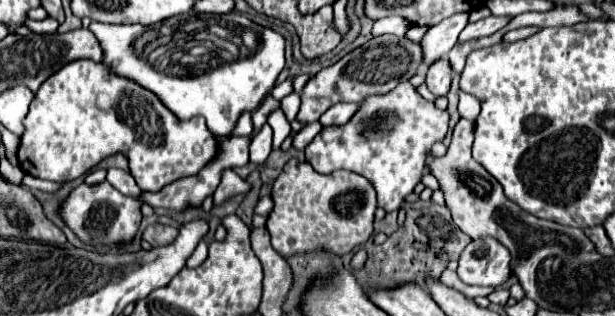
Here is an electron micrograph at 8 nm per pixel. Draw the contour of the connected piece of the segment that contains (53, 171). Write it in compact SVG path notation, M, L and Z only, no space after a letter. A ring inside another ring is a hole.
M74 60L74 62L66 64L66 66L62 66L62 68L60 68L54 76L50 76L50 78L42 84L42 88L36 92L36 96L34 96L34 100L32 100L32 104L30 104L30 112L28 112L28 116L24 118L24 132L22 132L22 136L20 136L20 148L18 148L18 154L20 154L20 168L22 168L26 174L34 176L34 178L44 178L44 180L52 180L52 182L64 184L64 182L70 182L70 180L80 178L80 176L86 174L90 168L94 168L100 160L104 160L106 156L118 154L118 152L122 152L122 154L130 160L130 172L132 172L134 180L138 182L140 190L142 190L142 192L158 192L160 188L172 184L172 182L178 180L178 178L186 178L186 176L198 174L198 172L204 168L204 164L208 164L208 162L218 154L218 140L216 140L214 134L206 128L206 122L204 122L202 118L192 118L192 120L186 120L186 122L178 120L168 108L164 108L162 100L160 100L154 92L142 88L140 84L136 84L136 82L124 78L124 76L114 74L114 72L112 72L106 64L102 64L102 62L98 64L98 62L92 62L92 60Z

